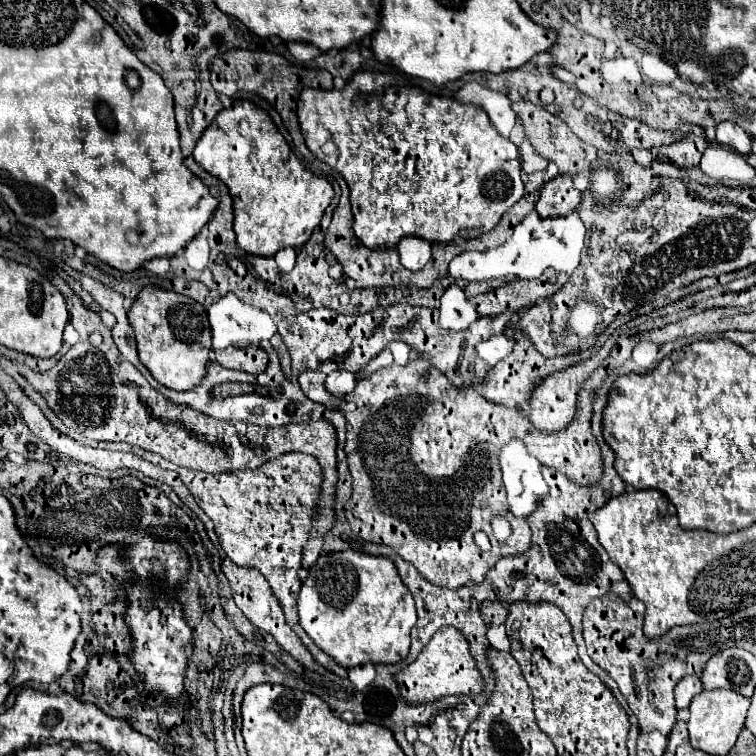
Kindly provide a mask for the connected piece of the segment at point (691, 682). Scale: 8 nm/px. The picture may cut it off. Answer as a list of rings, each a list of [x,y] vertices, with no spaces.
[[[684,676],[676,684],[676,706],[678,708],[688,708],[690,698],[700,694],[702,690],[704,690],[704,686],[700,682],[700,676]]]

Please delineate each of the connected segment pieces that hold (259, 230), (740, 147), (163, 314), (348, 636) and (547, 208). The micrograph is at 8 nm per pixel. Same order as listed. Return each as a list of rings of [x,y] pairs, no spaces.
[[[236,100],[232,108],[222,110],[200,136],[192,156],[206,172],[220,178],[228,186],[230,196],[234,200],[236,242],[244,252],[254,256],[270,258],[286,246],[290,248],[304,246],[312,230],[320,224],[320,218],[334,196],[332,184],[326,178],[312,174],[298,162],[296,154],[290,150],[288,142],[278,132],[268,112],[264,112],[262,108],[258,108],[248,100]]]
[[[720,122],[720,126],[716,128],[716,140],[720,144],[736,150],[742,156],[752,152],[750,136],[738,124],[734,124],[734,122]]]
[[[146,286],[128,310],[128,320],[136,334],[138,356],[160,384],[174,390],[192,390],[202,382],[212,350],[210,322],[202,304],[172,290]]]
[[[356,550],[332,552],[318,558],[318,562],[308,570],[308,578],[298,594],[298,616],[300,626],[314,640],[314,644],[344,668],[366,662],[396,664],[404,660],[410,650],[410,630],[416,624],[414,598],[402,584],[392,560],[384,556],[360,554]]]
[[[556,176],[546,182],[540,190],[540,198],[536,202],[536,212],[540,218],[556,218],[570,214],[578,208],[582,194],[574,188],[570,176]]]

